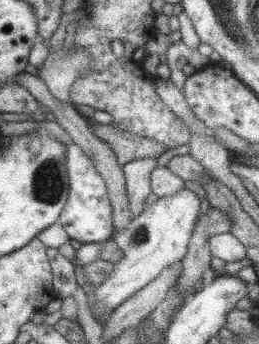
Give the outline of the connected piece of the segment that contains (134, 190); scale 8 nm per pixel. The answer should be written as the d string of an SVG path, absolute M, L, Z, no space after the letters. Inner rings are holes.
M156 158L134 159L122 165L130 208L134 217L145 209L144 201L152 192L150 175L157 166Z

